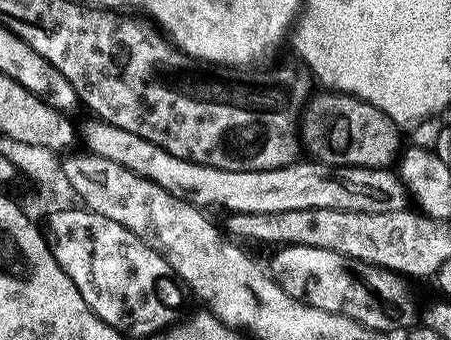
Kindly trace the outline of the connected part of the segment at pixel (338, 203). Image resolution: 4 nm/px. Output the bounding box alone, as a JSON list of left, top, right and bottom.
[80,119,408,213]

